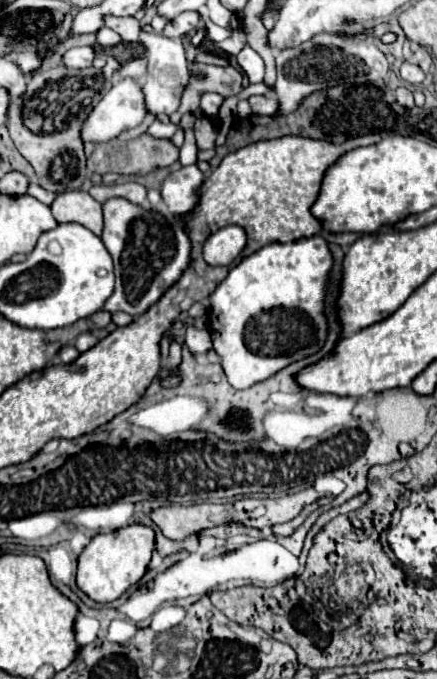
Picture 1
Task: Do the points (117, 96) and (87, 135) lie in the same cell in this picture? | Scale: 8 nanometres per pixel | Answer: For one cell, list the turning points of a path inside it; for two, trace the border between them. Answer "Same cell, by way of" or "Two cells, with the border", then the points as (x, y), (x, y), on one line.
Same cell, by way of (110, 119)

